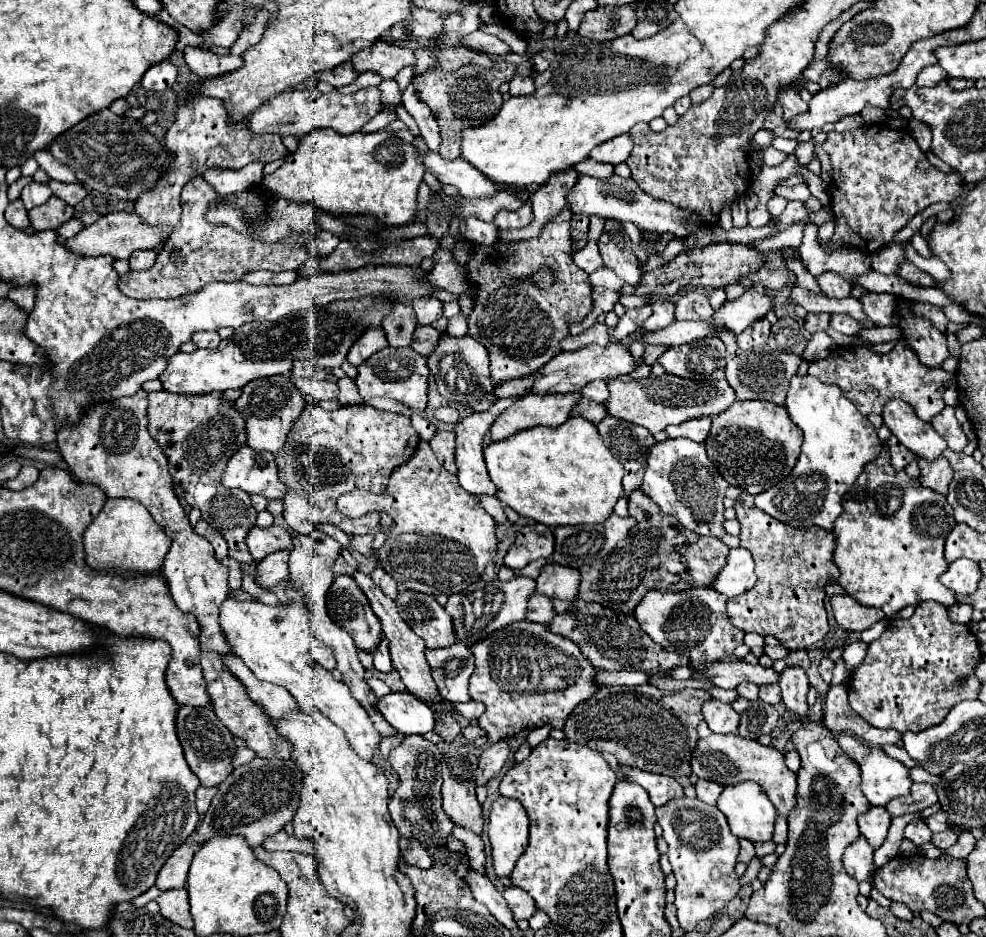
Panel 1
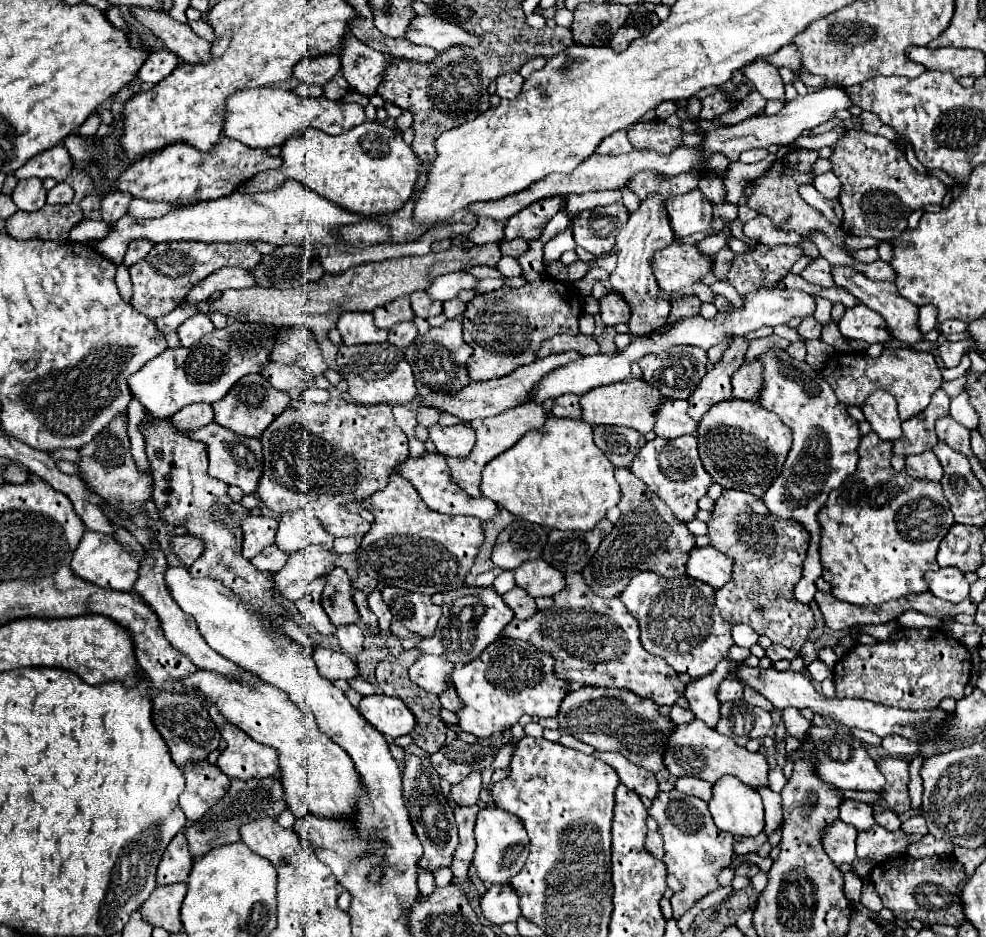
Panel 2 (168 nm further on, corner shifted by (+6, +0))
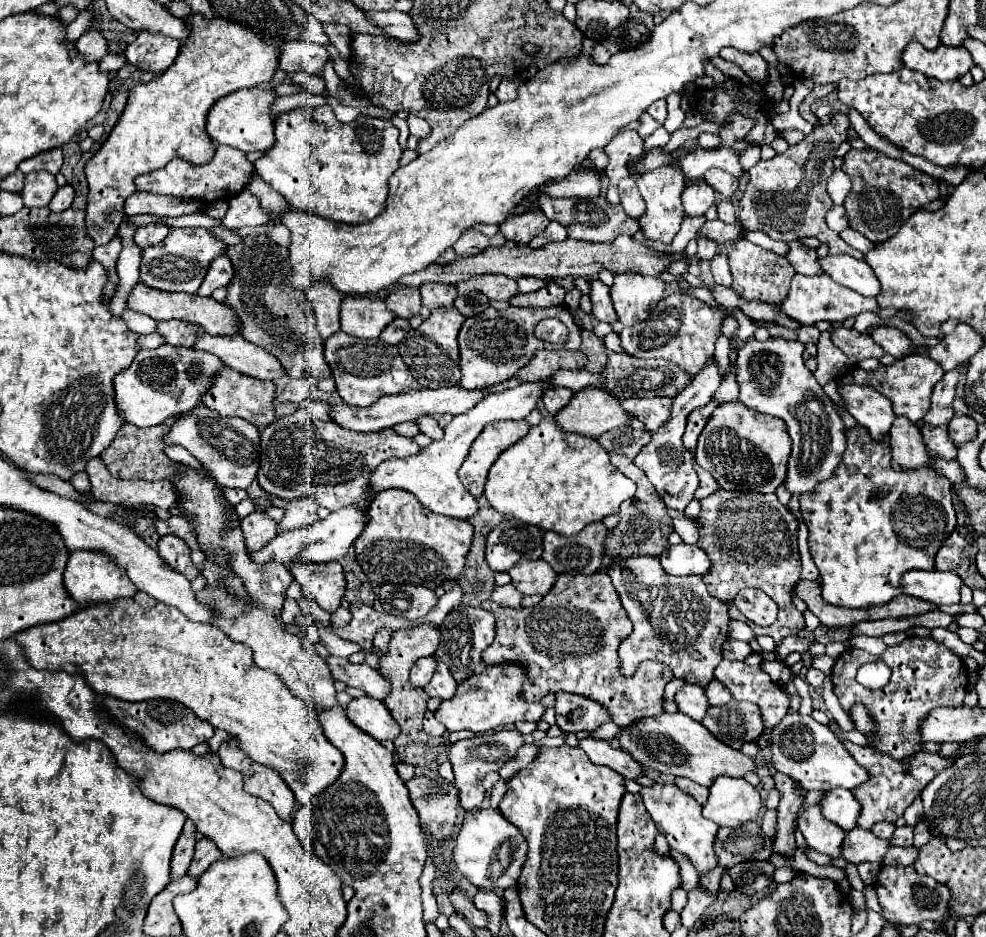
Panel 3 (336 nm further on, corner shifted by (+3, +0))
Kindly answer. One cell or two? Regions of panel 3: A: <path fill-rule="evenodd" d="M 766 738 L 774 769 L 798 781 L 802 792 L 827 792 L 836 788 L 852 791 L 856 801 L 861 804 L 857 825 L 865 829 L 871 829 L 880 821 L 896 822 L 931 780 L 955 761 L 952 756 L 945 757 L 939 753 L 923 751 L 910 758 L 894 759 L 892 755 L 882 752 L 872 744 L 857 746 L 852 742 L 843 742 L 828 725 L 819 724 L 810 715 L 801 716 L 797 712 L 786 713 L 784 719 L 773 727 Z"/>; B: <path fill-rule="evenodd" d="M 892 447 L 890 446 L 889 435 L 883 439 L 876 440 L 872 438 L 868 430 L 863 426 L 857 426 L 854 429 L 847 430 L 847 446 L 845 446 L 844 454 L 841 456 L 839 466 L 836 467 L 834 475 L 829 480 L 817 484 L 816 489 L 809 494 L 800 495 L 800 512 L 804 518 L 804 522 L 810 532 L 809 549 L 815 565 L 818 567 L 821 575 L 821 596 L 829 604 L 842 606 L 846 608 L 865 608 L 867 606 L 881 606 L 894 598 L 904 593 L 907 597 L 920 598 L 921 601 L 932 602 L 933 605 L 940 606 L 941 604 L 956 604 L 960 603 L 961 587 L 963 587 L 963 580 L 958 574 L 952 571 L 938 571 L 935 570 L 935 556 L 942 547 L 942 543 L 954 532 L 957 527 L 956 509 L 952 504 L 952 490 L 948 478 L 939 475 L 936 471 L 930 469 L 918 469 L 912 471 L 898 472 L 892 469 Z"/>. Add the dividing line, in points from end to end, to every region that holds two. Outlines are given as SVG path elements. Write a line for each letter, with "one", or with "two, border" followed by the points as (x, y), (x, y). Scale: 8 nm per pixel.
A: two, border (843, 742), (847, 751), (868, 772), (867, 780), (851, 790)
B: two, border (934, 569), (908, 570), (900, 579), (901, 592)

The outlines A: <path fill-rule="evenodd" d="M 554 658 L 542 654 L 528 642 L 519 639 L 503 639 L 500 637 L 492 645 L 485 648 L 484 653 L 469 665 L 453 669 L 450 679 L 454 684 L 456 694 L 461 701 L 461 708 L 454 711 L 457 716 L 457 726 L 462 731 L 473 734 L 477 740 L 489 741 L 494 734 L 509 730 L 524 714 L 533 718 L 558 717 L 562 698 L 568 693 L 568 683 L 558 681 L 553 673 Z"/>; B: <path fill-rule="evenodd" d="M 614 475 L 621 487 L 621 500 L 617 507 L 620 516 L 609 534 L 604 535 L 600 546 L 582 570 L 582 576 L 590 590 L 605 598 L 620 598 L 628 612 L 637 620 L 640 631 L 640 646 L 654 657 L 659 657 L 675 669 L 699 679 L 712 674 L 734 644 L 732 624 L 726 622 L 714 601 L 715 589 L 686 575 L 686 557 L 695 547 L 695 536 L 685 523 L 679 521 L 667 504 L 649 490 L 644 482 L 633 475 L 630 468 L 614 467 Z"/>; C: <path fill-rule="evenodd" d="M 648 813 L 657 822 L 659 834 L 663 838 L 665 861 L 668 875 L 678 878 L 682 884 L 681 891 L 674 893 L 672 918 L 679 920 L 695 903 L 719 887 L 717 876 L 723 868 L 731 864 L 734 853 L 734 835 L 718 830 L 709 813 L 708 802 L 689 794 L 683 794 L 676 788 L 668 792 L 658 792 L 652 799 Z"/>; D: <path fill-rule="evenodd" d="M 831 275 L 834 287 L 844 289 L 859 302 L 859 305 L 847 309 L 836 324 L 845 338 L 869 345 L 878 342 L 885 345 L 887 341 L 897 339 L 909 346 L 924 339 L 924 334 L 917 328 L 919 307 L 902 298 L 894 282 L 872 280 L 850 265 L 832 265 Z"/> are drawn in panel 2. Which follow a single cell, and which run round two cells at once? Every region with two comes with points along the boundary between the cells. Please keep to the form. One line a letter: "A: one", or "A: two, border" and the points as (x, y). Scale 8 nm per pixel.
A: one
B: two, border (685, 575), (664, 577), (650, 569), (640, 570), (629, 579), (618, 597)
C: one
D: two, border (859, 303), (880, 315), (887, 324), (892, 338)

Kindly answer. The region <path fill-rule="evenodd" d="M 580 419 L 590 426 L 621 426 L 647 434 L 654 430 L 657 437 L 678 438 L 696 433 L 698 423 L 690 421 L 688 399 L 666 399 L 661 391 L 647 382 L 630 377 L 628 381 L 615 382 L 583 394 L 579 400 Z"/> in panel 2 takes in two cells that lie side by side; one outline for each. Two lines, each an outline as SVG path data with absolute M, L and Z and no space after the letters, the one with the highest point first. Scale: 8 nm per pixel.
M630 377L628 381L615 382L583 394L579 400L581 407L580 419L590 426L621 426L637 431L640 434L647 434L654 430L654 409L658 403L666 400L661 391L647 384L647 382Z
M666 399L654 409L654 432L661 438L678 438L696 433L698 423L690 421L688 399Z

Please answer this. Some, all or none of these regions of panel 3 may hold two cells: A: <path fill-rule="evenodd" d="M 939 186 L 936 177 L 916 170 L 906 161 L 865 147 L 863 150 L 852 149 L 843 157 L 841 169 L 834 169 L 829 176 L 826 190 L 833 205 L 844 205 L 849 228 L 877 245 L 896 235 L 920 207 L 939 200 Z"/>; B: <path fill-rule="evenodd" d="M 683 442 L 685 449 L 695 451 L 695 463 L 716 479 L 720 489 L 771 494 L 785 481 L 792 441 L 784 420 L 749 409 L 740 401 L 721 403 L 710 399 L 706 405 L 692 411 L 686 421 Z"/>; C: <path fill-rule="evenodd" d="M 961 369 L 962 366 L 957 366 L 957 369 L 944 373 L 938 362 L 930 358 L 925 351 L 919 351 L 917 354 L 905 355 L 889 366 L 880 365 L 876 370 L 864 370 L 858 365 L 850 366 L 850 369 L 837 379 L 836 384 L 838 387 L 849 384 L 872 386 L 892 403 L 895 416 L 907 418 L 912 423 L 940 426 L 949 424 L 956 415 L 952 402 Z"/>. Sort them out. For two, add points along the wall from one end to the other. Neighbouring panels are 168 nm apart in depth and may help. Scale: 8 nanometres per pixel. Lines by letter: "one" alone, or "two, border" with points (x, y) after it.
A: two, border (840, 169), (850, 181), (849, 192), (843, 199), (843, 204)
B: two, border (721, 403), (710, 414), (697, 437), (695, 450)
C: two, border (944, 373), (933, 386), (930, 394), (930, 405), (920, 422)

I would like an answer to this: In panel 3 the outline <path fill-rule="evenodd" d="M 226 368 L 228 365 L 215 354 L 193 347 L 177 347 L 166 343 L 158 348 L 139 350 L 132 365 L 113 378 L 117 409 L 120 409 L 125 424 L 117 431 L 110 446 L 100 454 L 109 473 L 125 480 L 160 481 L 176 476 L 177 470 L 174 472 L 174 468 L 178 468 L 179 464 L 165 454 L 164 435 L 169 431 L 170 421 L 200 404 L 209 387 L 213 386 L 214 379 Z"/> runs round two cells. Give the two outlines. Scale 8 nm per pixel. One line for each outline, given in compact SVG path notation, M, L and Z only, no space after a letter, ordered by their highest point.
M166 343L158 348L139 350L132 365L113 378L117 409L120 409L125 423L132 423L139 427L152 427L170 422L177 415L193 410L197 404L200 404L209 387L213 386L214 379L226 368L228 365L225 365L215 354L193 347L177 347Z
M163 422L163 424L152 427L139 427L132 423L125 423L117 431L116 436L102 454L100 454L101 461L105 463L115 478L122 478L125 480L149 480L160 481L169 480L169 478L176 476L179 464L170 460L165 454L164 435L169 431L170 422Z

